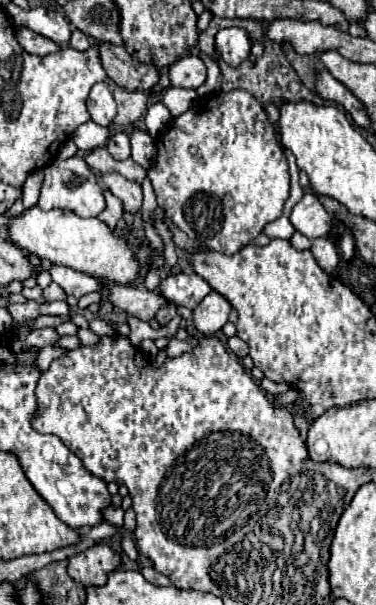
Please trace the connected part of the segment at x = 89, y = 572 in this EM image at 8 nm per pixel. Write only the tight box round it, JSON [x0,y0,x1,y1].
[68,543,120,585]

